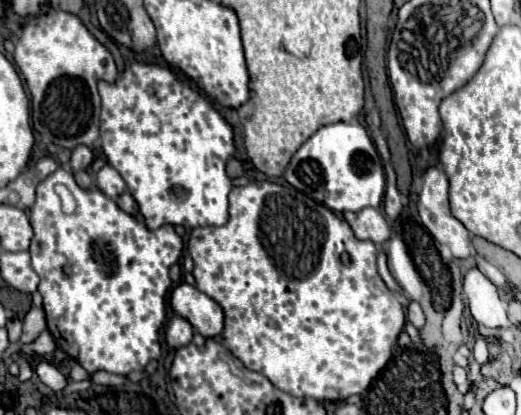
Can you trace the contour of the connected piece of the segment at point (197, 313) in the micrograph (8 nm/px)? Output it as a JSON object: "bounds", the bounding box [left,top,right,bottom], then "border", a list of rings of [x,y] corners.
{"bounds":[170,282,224,338],"border":[[[180,282],[170,290],[170,306],[206,338],[218,336],[224,328],[224,312],[220,306],[186,282]]]}

